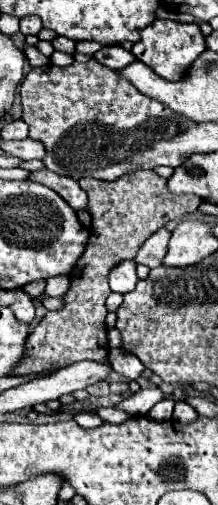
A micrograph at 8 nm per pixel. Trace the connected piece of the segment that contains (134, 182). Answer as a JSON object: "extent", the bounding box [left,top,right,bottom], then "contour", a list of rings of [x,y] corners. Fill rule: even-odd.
{"extent":[16,169,200,375],"contour":[[[150,169],[132,171],[108,183],[90,177],[80,179],[78,183],[88,193],[86,209],[92,215],[90,239],[72,271],[70,289],[62,297],[62,309],[48,311],[38,327],[34,327],[28,337],[28,359],[24,359],[24,367],[20,367],[16,375],[40,373],[50,367],[66,367],[84,359],[106,359],[110,347],[106,341],[104,317],[108,311],[104,303],[112,293],[108,287],[108,271],[124,259],[134,259],[140,243],[144,243],[148,235],[156,233],[172,219],[192,215],[200,205],[196,195],[172,195],[164,187],[166,179],[158,177]]]}

